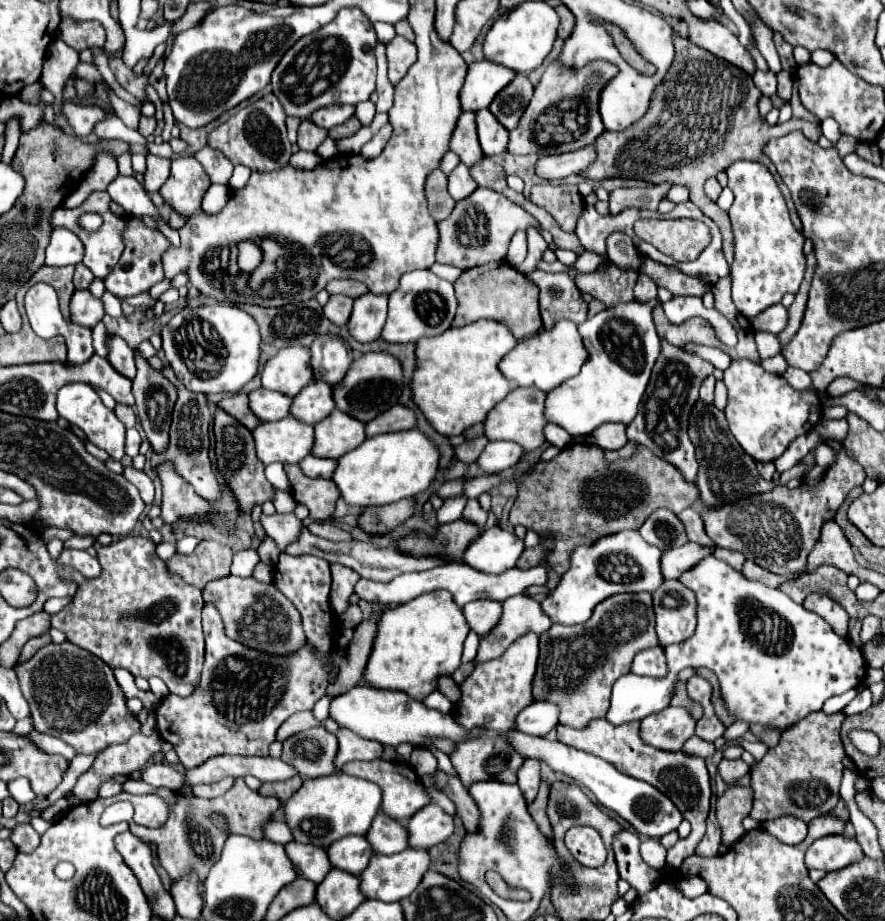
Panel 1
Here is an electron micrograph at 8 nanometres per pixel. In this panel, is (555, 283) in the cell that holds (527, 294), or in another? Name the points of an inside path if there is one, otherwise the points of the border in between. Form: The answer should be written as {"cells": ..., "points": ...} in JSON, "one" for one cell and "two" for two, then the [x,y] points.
{"cells":"two","points":[[527,275],[527,279],[533,285],[535,285],[535,287],[538,287],[539,290],[539,311],[543,322],[543,329]]}

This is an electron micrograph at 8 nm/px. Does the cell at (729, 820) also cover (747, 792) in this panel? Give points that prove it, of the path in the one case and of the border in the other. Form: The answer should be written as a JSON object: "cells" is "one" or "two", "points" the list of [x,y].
{"cells":"one","points":[[736,805]]}

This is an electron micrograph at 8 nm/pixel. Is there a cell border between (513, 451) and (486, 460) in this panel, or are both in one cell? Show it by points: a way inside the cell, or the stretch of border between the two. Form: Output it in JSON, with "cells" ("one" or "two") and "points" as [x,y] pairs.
{"cells":"one","points":[[503,460]]}

